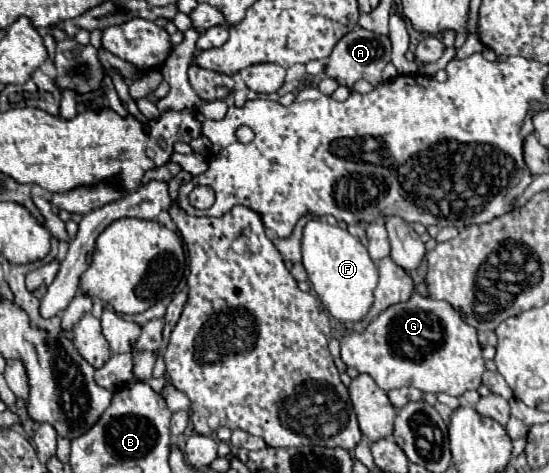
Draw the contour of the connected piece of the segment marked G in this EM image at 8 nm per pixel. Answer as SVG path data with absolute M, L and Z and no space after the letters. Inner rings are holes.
M413 292L409 300L393 304L377 314L363 332L349 332L341 338L341 354L347 366L357 368L359 372L369 374L379 388L385 392L393 388L401 388L405 384L419 388L421 392L439 394L445 392L449 396L463 396L467 390L477 390L481 386L481 376L485 372L485 360L481 354L481 344L477 338L477 330L465 322L463 314L455 310L445 300L431 300Z

